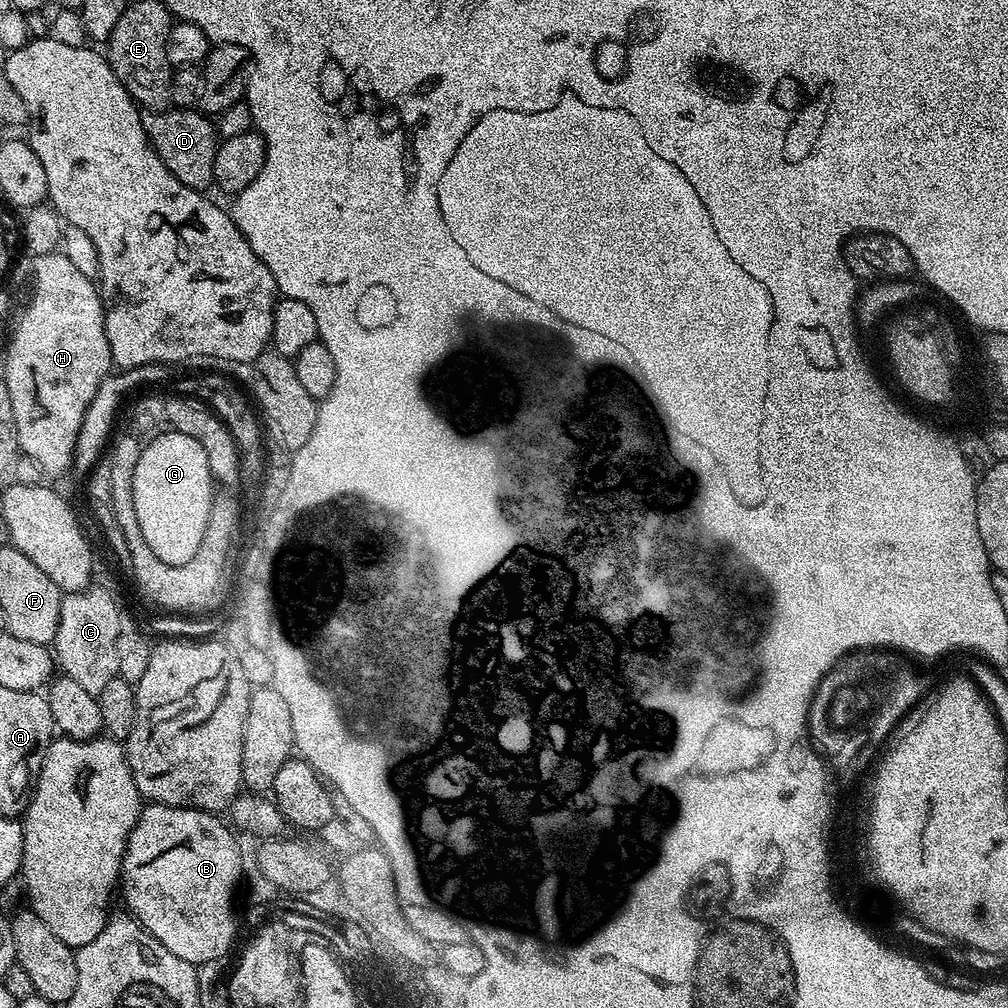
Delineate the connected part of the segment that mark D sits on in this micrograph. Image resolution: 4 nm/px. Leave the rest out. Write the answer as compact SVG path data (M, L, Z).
M169 107L167 110L145 108L140 113L146 138L152 149L162 158L166 170L186 186L197 190L208 190L214 181L214 154L218 143L215 123L196 108Z

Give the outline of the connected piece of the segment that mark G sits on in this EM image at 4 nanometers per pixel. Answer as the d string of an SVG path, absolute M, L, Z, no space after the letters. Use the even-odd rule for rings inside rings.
M164 433L142 450L132 476L134 514L146 545L162 562L182 567L198 553L211 516L212 486L207 452L194 437Z

